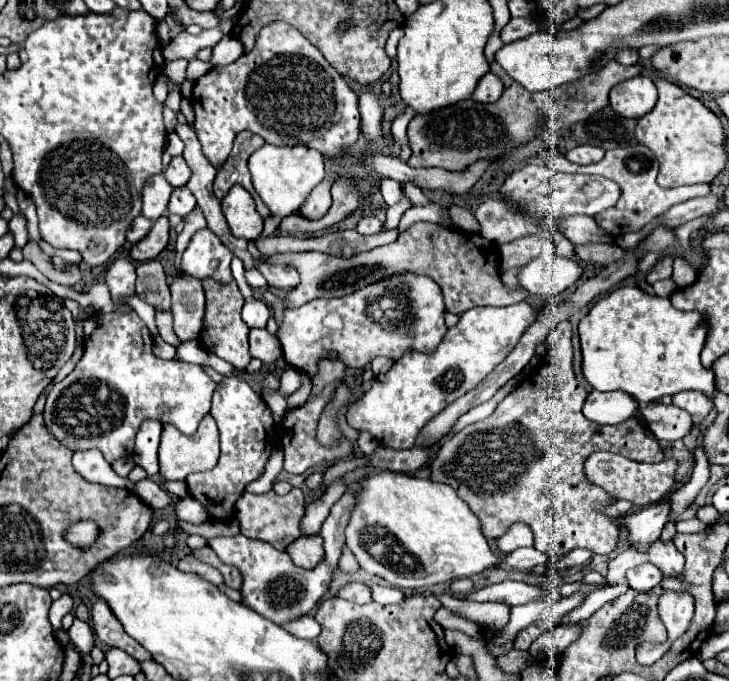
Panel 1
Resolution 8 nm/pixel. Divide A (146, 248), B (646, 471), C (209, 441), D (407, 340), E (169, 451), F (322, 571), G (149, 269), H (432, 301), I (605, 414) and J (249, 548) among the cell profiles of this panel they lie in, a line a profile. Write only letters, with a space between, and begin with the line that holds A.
A
B
C E
D H
F J
G
I

